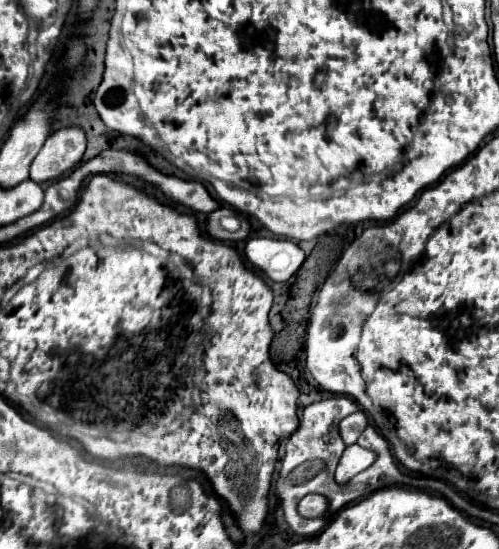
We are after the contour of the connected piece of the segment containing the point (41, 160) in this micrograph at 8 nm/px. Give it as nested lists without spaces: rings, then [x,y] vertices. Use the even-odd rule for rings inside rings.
[[[79,126],[55,130],[31,162],[31,178],[41,184],[75,168],[85,152],[85,132]]]

